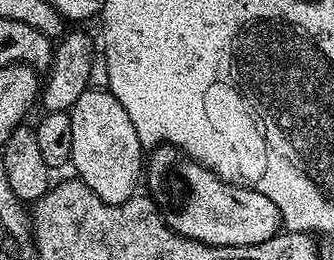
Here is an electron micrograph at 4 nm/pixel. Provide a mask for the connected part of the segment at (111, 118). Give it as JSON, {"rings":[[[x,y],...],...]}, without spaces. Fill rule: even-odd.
{"rings":[[[89,88],[81,96],[77,96],[77,104],[69,111],[73,124],[73,152],[70,165],[75,166],[74,173],[80,182],[89,187],[105,204],[121,204],[125,200],[136,197],[141,186],[141,175],[145,170],[145,148],[137,136],[137,128],[133,128],[133,120],[129,120],[129,112],[121,108],[119,101],[106,88]]]}

